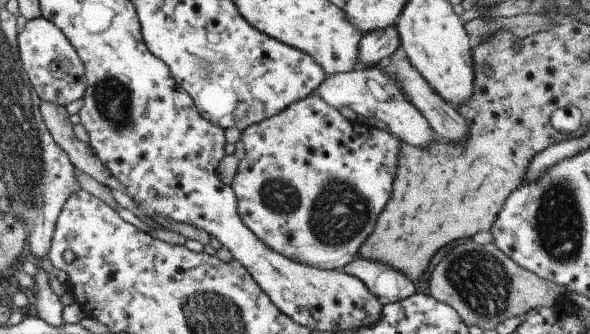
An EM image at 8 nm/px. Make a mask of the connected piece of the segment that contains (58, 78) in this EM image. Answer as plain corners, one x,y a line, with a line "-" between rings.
41,16
26,21
22,32
17,34
17,49
22,68
40,101
64,107
82,98
86,90
83,64
70,42
52,22

